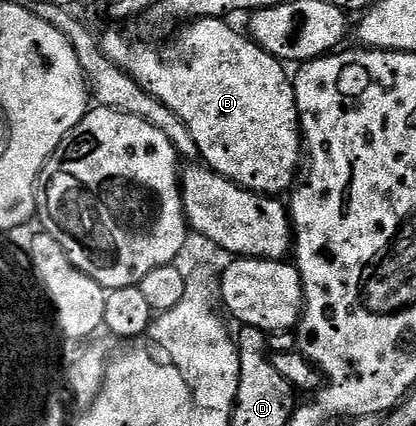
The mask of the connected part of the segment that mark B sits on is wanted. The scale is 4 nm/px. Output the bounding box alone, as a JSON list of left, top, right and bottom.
[100,17,304,194]

